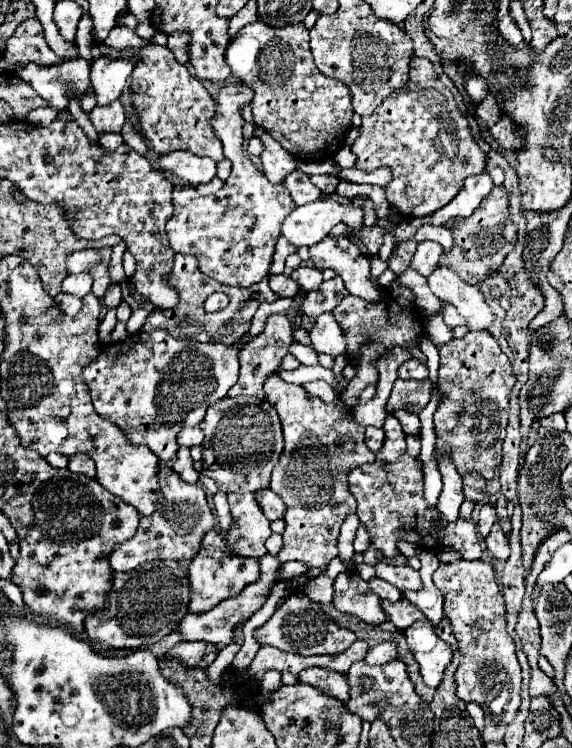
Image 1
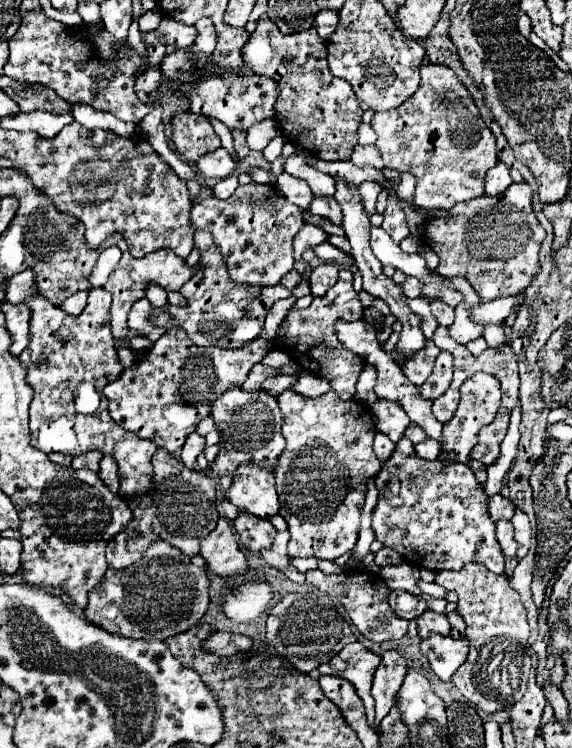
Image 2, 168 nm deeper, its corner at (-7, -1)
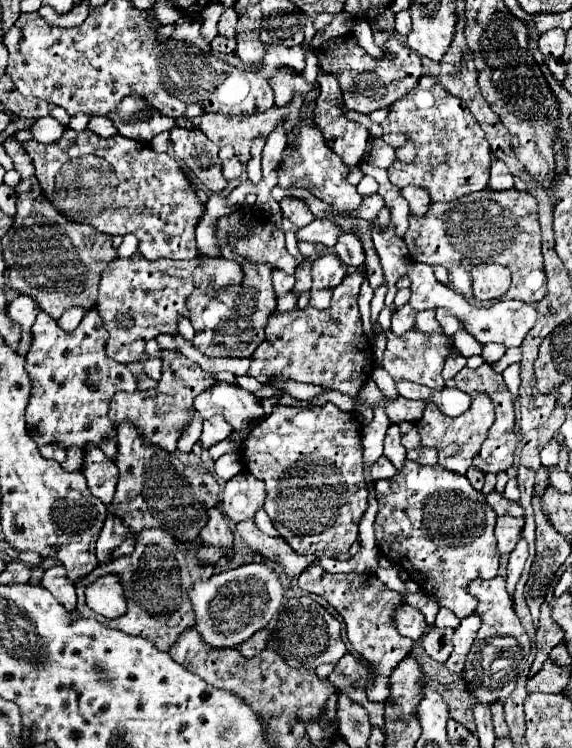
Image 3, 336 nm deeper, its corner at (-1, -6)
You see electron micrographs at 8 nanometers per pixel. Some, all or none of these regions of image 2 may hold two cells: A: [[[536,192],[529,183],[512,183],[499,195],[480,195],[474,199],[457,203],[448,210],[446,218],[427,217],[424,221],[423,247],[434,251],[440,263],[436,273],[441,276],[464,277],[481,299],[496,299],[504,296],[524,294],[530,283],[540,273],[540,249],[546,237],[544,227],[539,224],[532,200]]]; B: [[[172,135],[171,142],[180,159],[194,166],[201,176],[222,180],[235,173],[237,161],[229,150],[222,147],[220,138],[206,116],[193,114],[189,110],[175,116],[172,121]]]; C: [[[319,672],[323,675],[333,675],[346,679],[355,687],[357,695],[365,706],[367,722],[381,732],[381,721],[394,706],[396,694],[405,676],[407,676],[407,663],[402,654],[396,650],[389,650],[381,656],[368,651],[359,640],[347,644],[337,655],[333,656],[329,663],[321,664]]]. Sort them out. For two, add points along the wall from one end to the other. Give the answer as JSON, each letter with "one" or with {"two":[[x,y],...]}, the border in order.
{"A":"one","B":{"two":[[221,147],[203,154],[195,162],[195,166]]},"C":{"two":[[380,656],[370,690],[370,695],[374,702],[374,725]]}}

